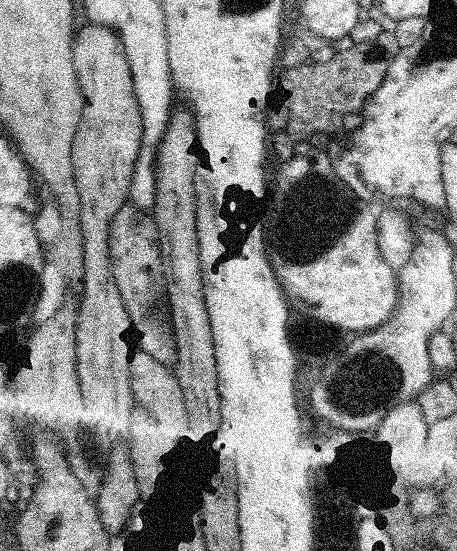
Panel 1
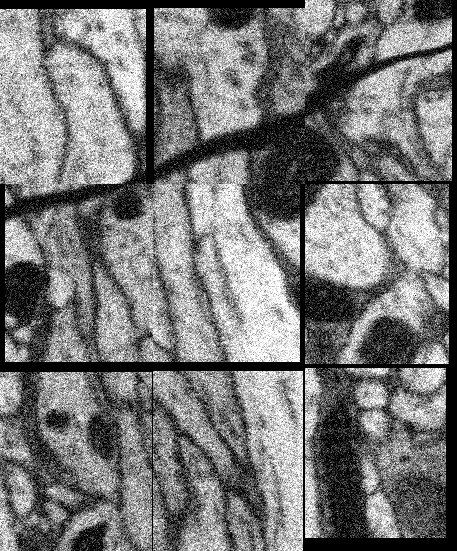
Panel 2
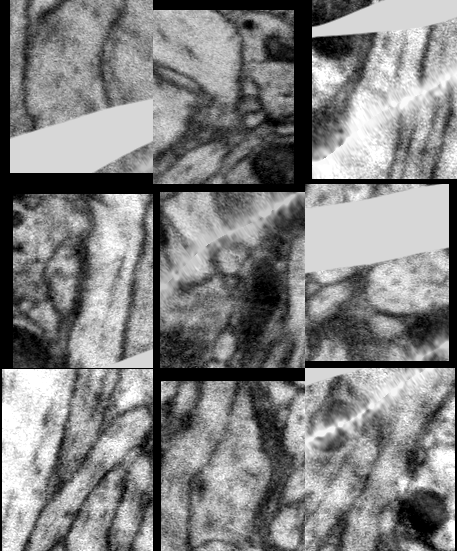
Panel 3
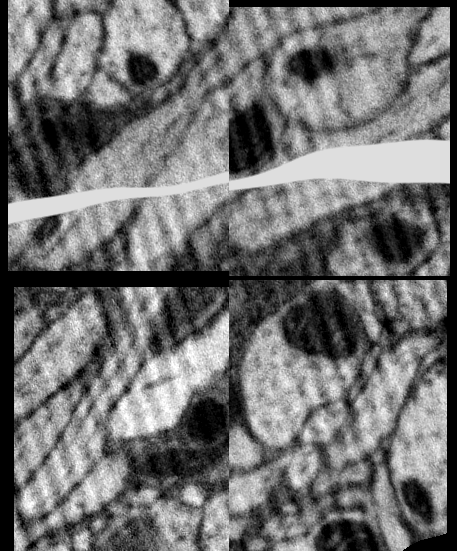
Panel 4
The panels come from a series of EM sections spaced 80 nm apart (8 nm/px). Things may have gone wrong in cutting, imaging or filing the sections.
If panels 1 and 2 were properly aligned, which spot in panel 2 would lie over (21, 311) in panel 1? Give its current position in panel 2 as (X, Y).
(33, 313)

